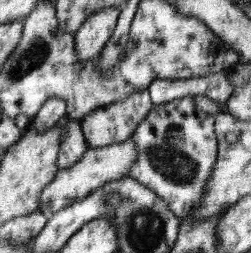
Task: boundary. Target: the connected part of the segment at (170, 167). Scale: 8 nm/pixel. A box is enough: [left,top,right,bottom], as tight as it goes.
[127,96,218,225]

